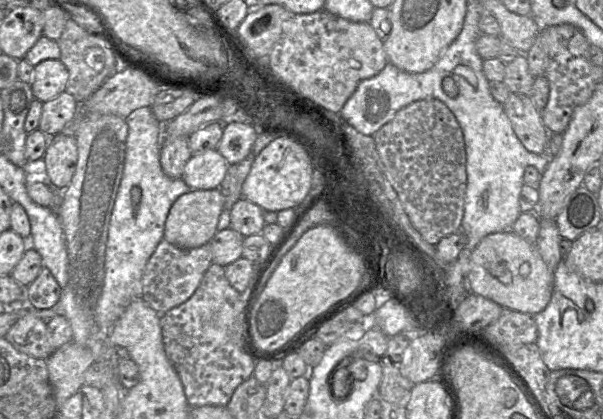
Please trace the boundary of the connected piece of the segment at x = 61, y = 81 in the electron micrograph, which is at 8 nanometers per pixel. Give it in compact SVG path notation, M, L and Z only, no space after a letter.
M46 59L34 68L32 91L35 99L47 102L66 91L69 72L60 59Z

